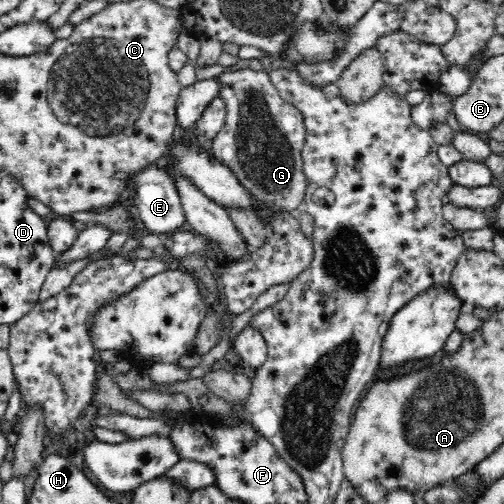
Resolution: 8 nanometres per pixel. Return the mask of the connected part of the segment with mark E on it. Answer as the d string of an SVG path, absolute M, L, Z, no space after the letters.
M150 165L132 178L132 181L135 181L134 201L139 210L138 218L142 221L144 228L152 234L172 234L185 230L187 218L172 175L160 165Z

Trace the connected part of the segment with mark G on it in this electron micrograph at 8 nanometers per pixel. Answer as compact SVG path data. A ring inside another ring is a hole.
M236 70L236 72L224 72L217 78L221 84L219 96L225 102L227 115L222 131L212 140L213 155L232 169L245 190L249 190L263 208L279 208L286 212L302 209L307 189L301 155L306 133L302 113L278 94L266 72Z

